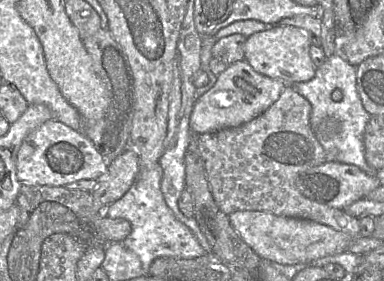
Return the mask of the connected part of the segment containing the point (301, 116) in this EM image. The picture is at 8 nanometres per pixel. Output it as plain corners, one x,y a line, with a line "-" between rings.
286,85
277,101
255,119
238,127
199,136
198,147
210,191
215,203
223,213
229,215
235,211
269,212
283,217
311,220
351,236
360,236
361,227
357,217
349,215
343,209
313,201
295,187
295,178
298,173
326,161
325,151
311,128
311,111
312,107
308,100
293,87

